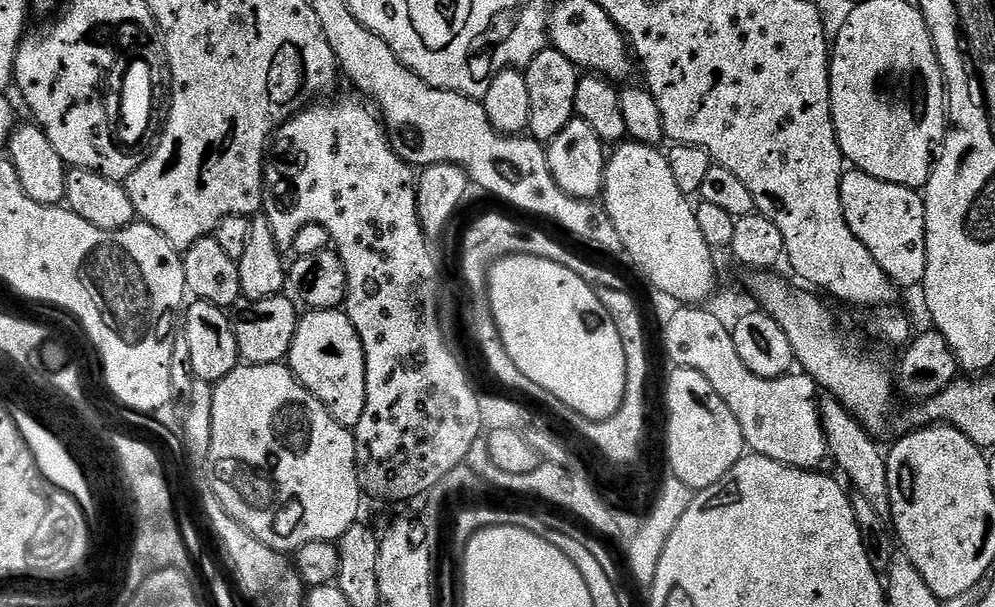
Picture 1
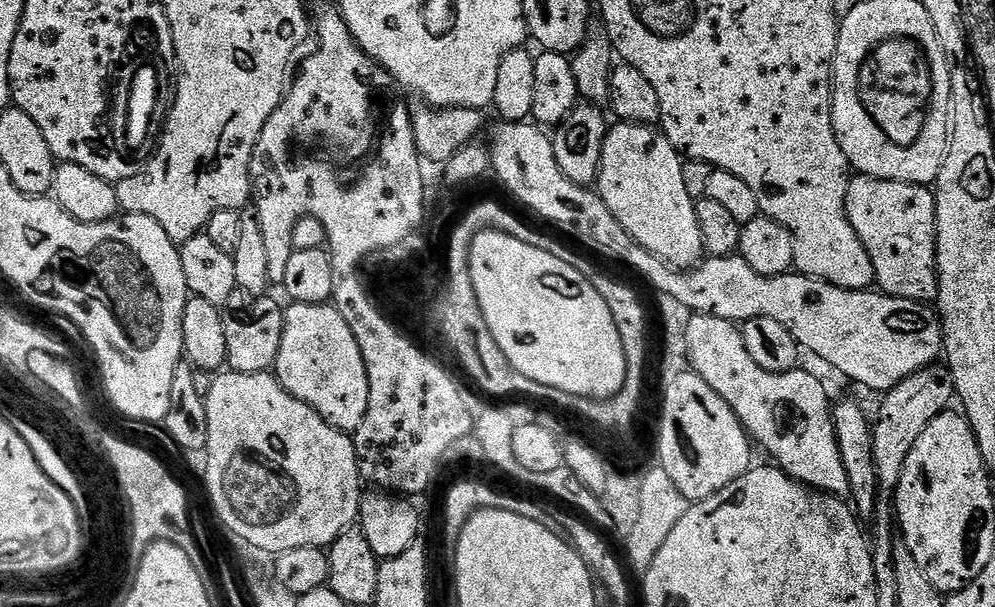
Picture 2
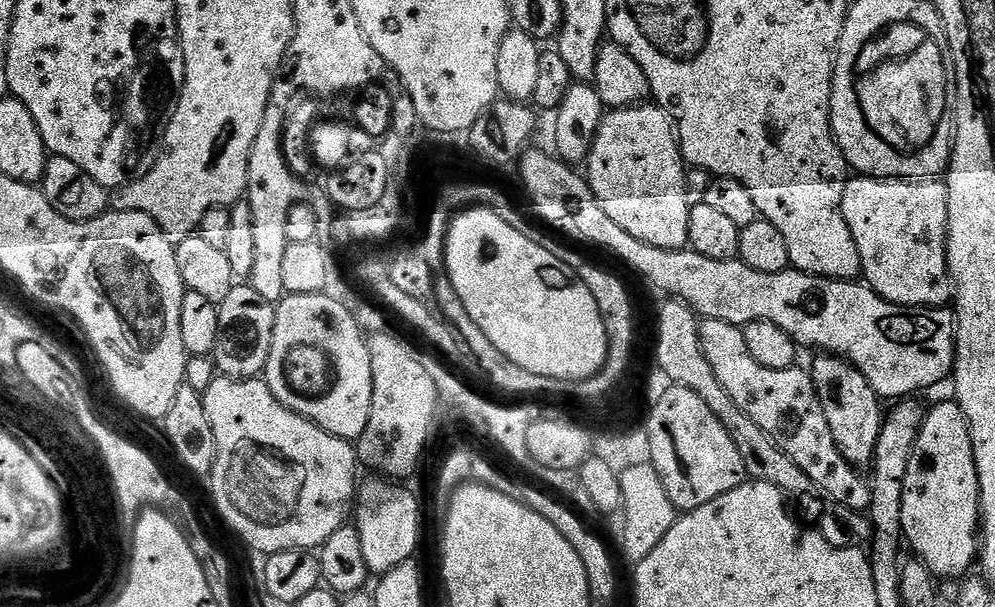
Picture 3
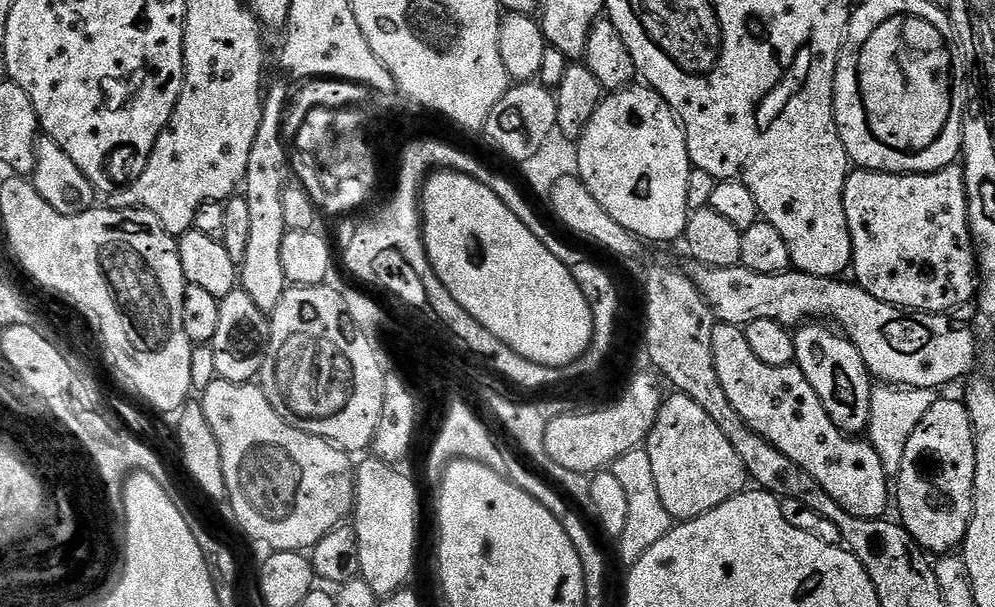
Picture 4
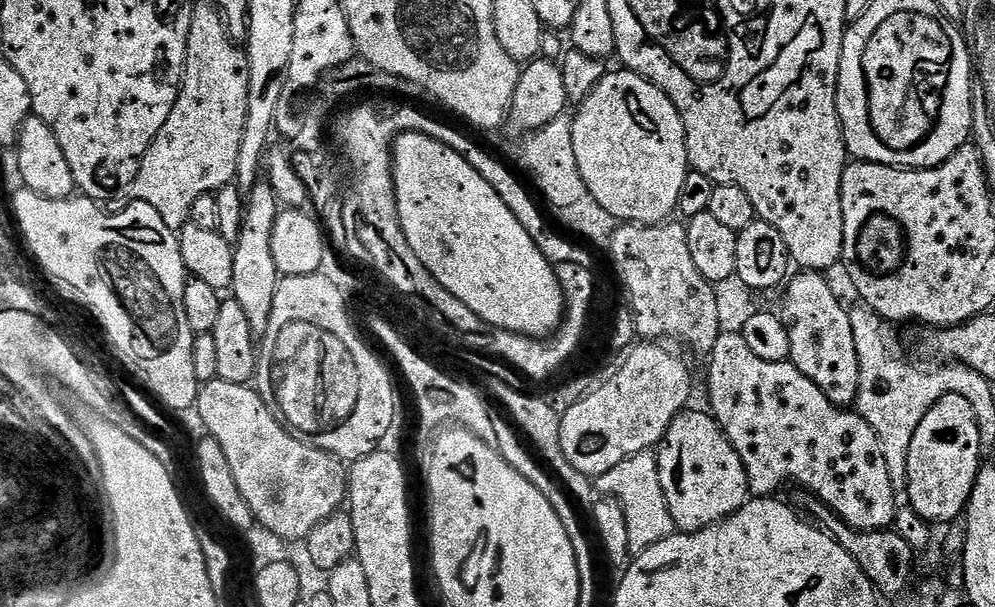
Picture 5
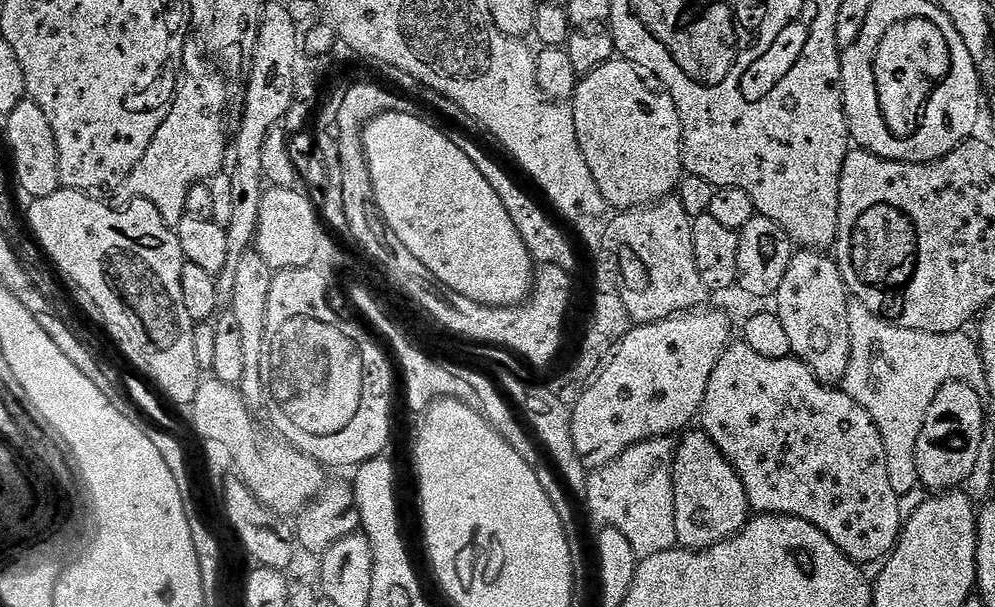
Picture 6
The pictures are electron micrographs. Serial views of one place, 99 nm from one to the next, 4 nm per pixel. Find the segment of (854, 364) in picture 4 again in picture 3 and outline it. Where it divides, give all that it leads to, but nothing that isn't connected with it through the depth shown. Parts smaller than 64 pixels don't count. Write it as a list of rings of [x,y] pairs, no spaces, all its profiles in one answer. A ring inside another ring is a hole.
[[[827,354],[817,355],[817,360],[810,367],[810,375],[822,406],[822,414],[826,414],[826,422],[830,422],[830,434],[834,434],[834,442],[849,464],[853,466],[871,465],[876,459],[878,434],[884,425],[885,413],[880,412],[881,397],[866,382],[866,378],[849,360],[841,356]]]

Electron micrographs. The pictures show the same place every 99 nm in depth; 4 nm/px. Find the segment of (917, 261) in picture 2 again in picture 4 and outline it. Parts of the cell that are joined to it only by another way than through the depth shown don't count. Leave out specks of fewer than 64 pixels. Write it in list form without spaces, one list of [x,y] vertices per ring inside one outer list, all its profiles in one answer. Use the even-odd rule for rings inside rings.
[[[959,163],[946,166],[937,172],[923,174],[897,174],[894,172],[869,172],[867,170],[852,170],[848,173],[848,181],[844,187],[844,209],[846,222],[850,226],[852,239],[852,267],[856,272],[855,283],[866,289],[874,298],[896,308],[906,308],[909,312],[935,312],[948,314],[951,308],[960,308],[963,304],[973,303],[978,292],[978,248],[974,243],[972,223],[968,220],[968,187],[964,181],[964,170]]]

